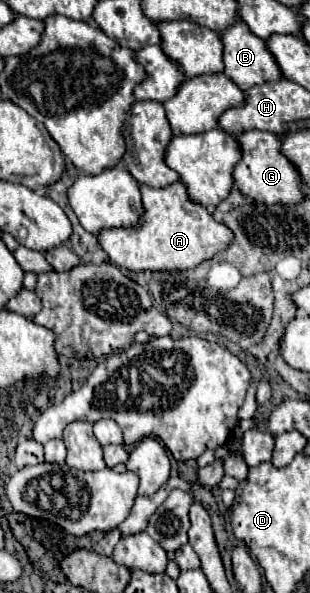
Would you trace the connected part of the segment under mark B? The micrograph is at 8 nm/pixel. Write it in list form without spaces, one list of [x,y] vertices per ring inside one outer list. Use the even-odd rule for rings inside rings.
[[[239,21],[237,25],[225,29],[219,33],[221,41],[225,45],[225,53],[223,53],[223,61],[225,61],[225,75],[239,85],[239,89],[247,91],[251,89],[251,85],[263,85],[263,81],[283,81],[283,73],[275,61],[275,57],[271,57],[271,51],[267,49],[267,43],[259,37],[255,37],[247,25],[243,21]]]

